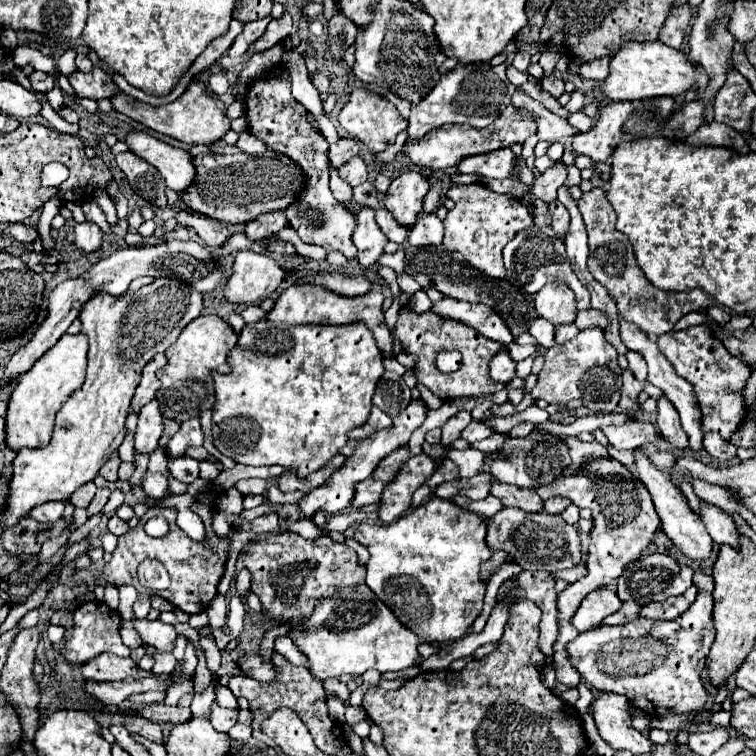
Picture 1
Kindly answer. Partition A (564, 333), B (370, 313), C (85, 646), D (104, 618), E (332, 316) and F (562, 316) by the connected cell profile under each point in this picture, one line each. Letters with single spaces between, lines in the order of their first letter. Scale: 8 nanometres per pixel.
A
B E
C D
F

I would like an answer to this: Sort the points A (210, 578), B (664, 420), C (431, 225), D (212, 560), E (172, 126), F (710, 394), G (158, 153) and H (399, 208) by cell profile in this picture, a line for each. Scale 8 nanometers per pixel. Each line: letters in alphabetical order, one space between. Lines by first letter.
A D
B
C
E
F
G
H

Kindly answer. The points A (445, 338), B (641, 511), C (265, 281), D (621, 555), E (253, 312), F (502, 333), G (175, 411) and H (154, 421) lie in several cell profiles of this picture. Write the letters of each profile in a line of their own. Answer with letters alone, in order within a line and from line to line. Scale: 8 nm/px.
A
B D
C
E
F
G
H

